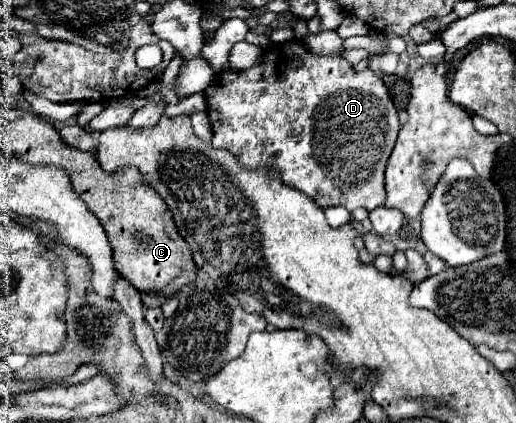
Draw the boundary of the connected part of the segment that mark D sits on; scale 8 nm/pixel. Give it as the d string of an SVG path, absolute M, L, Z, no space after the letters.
M287 41L287 43L281 43L281 45L271 45L261 63L257 67L251 67L247 71L233 71L233 69L227 69L223 73L219 73L213 83L205 89L205 97L207 97L207 113L209 113L209 119L211 119L211 127L213 127L213 147L215 149L227 149L229 153L235 155L235 159L247 167L247 169L257 169L257 167L267 167L275 173L281 175L281 181L289 187L295 187L299 191L303 191L307 197L311 197L319 207L335 207L335 205L343 205L347 207L349 211L357 209L357 207L363 207L367 211L373 211L377 207L381 207L385 203L385 165L387 165L387 159L393 151L393 145L395 145L395 139L397 139L397 133L399 133L399 117L397 117L397 109L387 93L387 87L383 85L381 77L377 77L371 69L365 69L361 73L353 71L351 69L351 63L345 61L341 55L327 55L327 57L321 57L321 55L313 55L307 51L307 47L299 41Z

